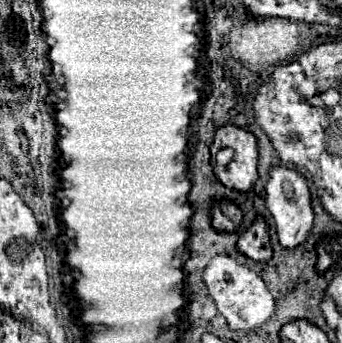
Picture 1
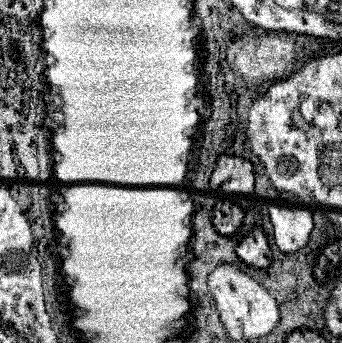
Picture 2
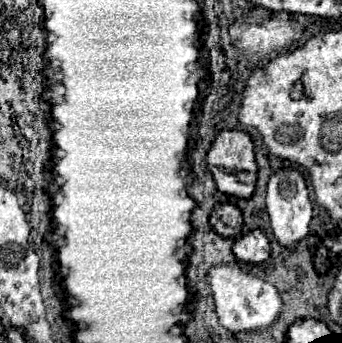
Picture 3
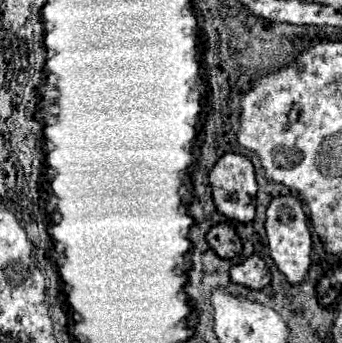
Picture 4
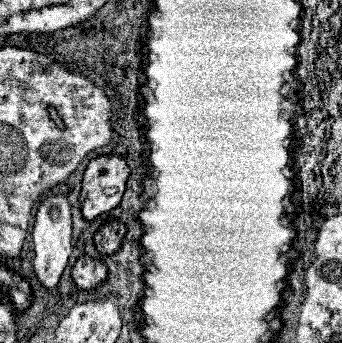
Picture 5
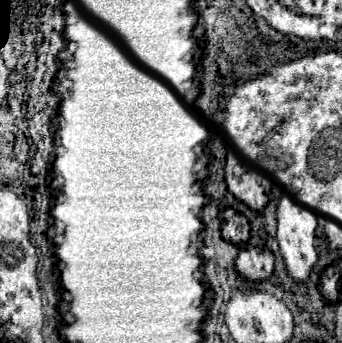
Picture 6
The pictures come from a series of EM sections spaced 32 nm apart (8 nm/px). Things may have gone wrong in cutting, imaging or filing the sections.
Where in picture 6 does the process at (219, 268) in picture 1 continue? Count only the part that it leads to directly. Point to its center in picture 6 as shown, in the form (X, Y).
(254, 320)

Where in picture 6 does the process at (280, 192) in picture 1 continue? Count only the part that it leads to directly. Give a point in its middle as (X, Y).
(297, 222)

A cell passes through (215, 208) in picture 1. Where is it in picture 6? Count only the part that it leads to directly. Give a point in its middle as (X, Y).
(236, 230)

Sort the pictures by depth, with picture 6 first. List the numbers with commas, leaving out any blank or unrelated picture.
6, 5, 4, 3, 2, 1

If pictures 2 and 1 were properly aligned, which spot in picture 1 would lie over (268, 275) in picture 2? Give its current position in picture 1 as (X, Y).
(267, 272)

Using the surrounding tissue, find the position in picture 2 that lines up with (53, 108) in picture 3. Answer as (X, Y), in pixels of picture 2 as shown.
(51, 137)

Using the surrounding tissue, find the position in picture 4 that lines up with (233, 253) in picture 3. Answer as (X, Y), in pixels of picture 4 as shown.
(232, 271)

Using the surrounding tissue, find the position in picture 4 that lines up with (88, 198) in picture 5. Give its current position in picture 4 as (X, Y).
(248, 204)

